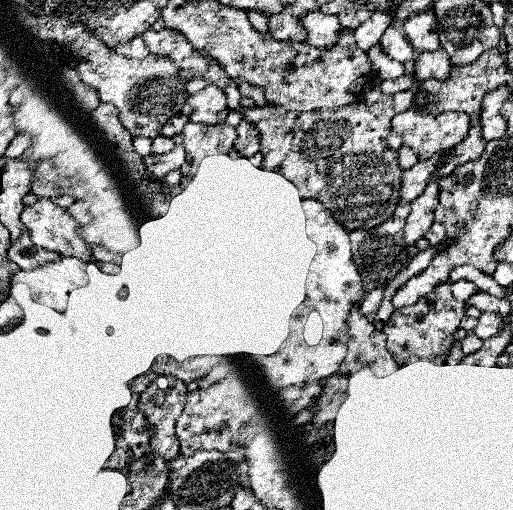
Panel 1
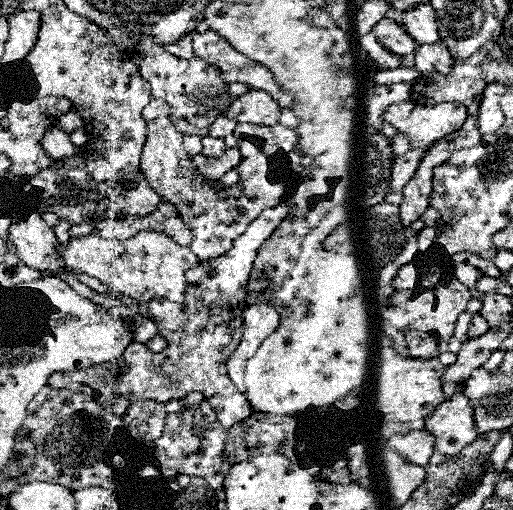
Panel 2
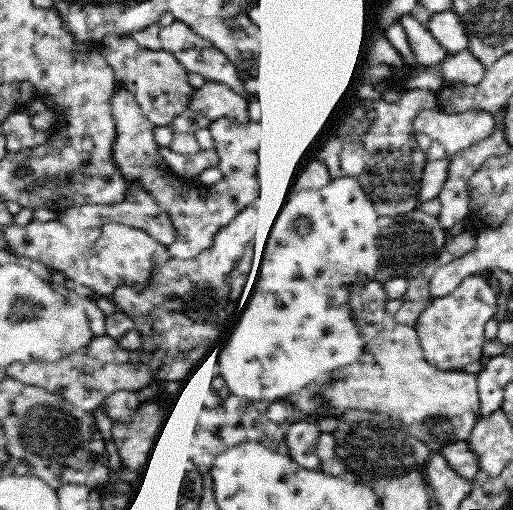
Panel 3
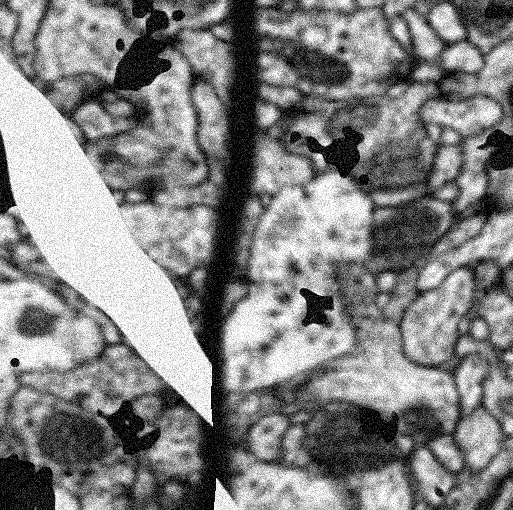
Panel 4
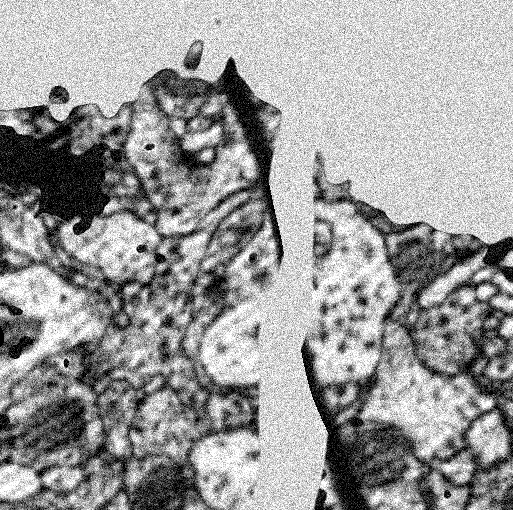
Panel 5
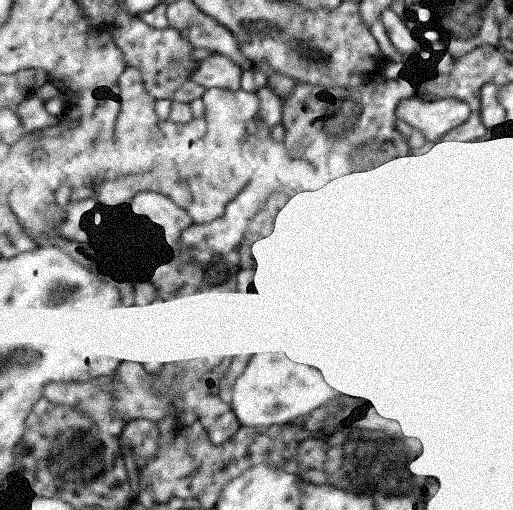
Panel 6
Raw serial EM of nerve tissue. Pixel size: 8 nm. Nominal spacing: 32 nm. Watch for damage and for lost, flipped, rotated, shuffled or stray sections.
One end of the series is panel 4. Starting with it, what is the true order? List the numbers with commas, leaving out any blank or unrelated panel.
4, 3, 6, 2, 1, 5

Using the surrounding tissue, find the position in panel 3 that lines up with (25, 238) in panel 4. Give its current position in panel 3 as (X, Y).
(13, 217)

